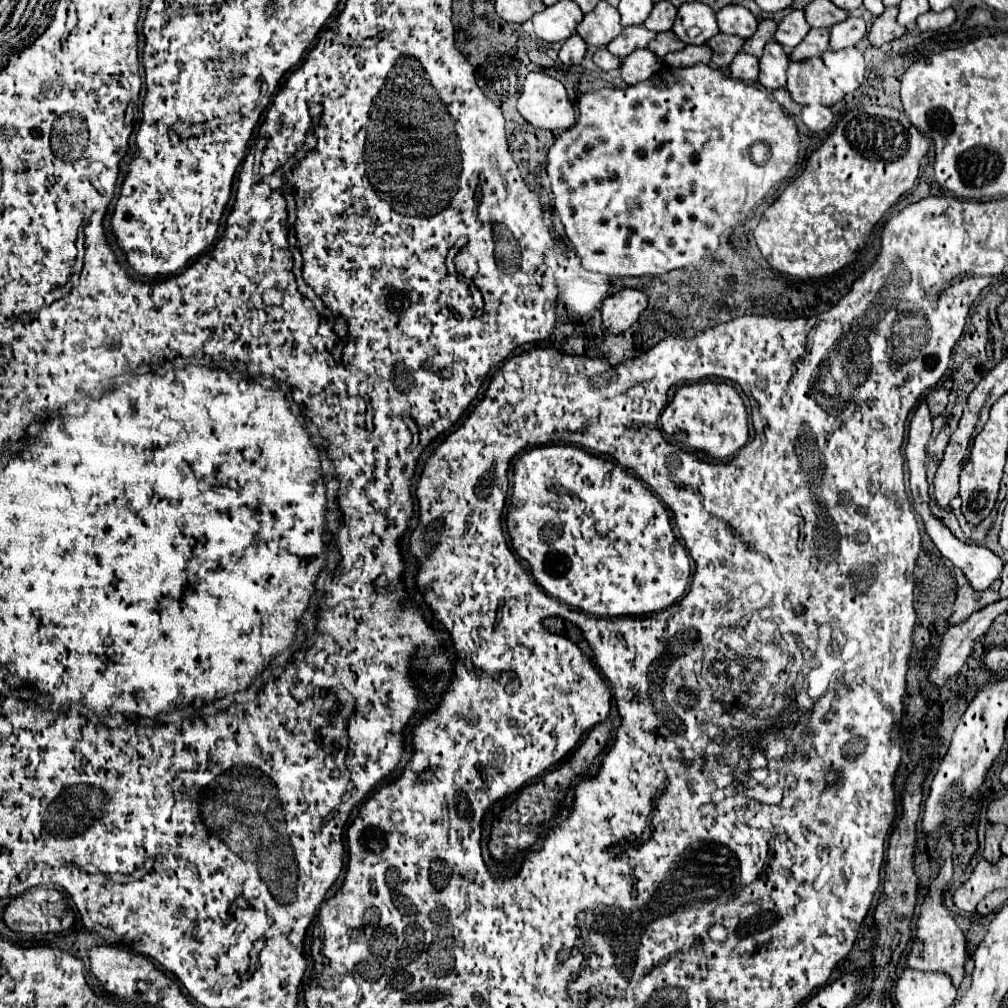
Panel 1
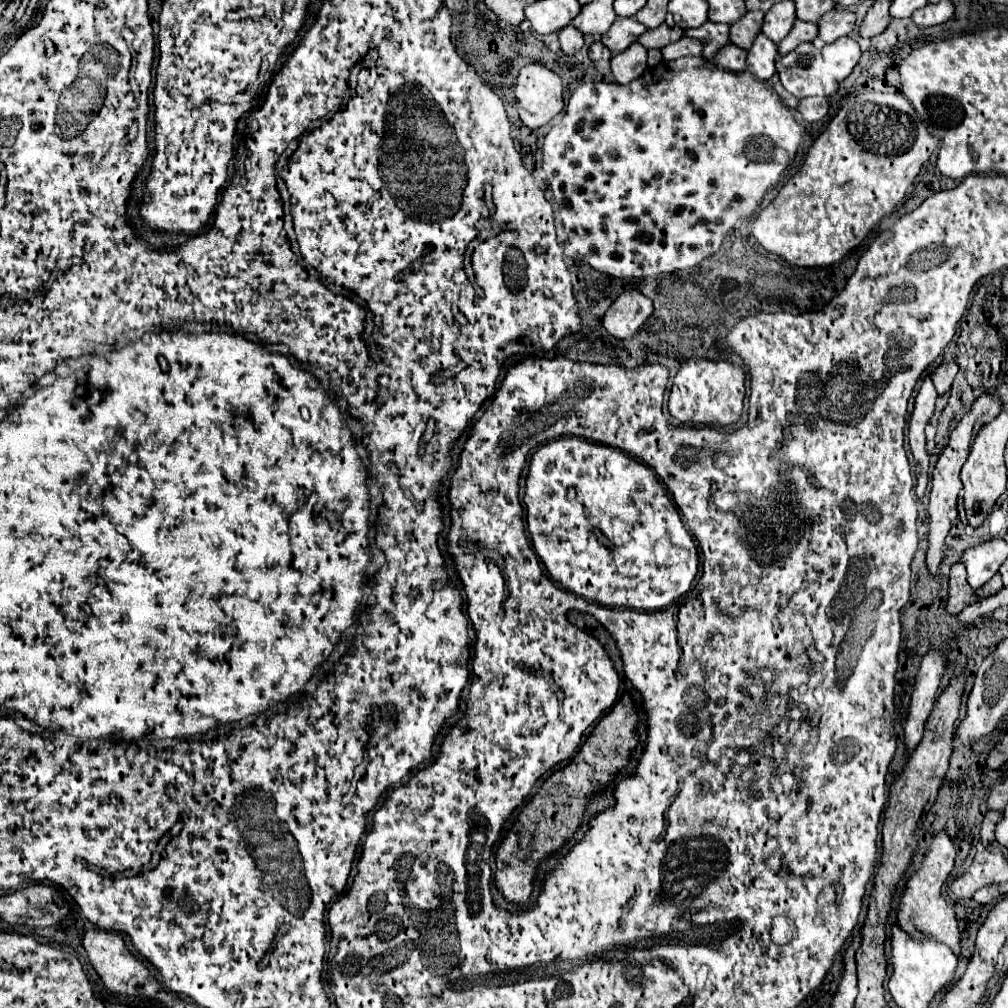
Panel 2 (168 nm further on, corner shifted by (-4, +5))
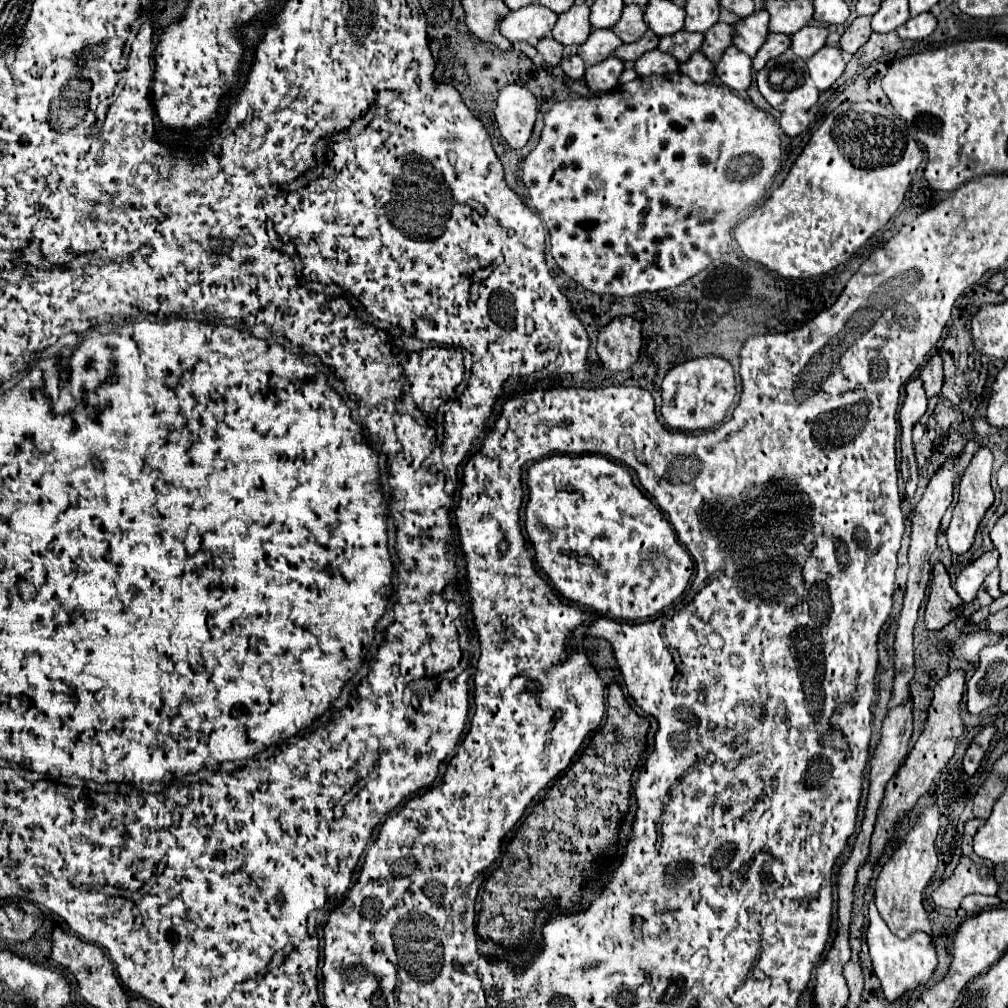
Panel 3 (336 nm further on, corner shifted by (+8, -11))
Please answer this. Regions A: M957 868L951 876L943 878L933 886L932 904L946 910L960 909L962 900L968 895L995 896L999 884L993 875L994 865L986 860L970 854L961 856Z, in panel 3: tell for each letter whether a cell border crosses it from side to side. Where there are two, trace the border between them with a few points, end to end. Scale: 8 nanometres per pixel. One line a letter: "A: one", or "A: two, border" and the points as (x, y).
A: one

